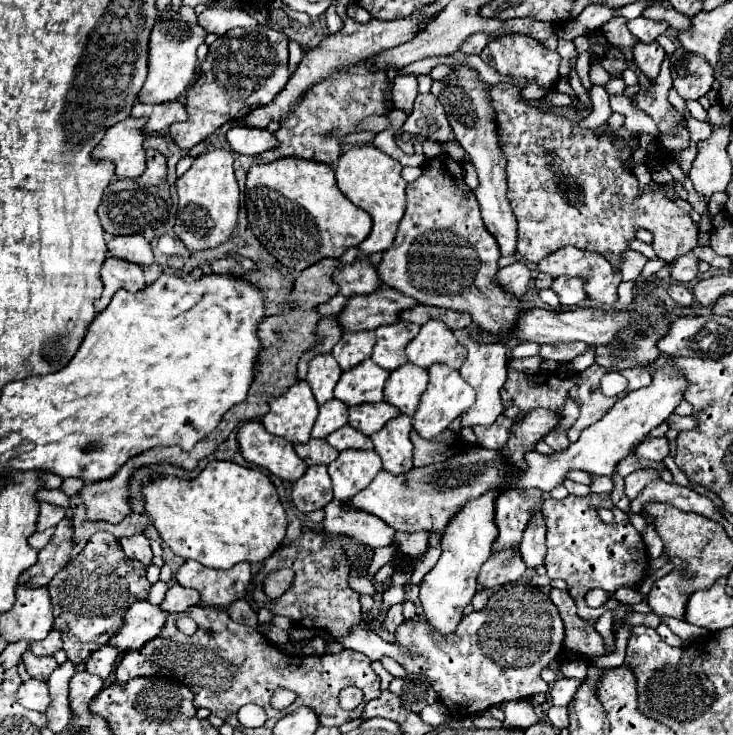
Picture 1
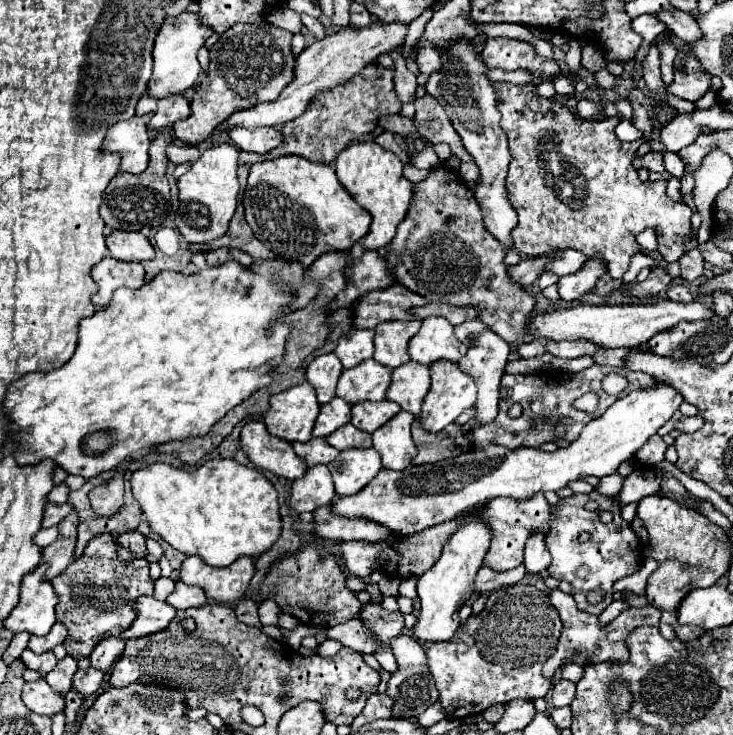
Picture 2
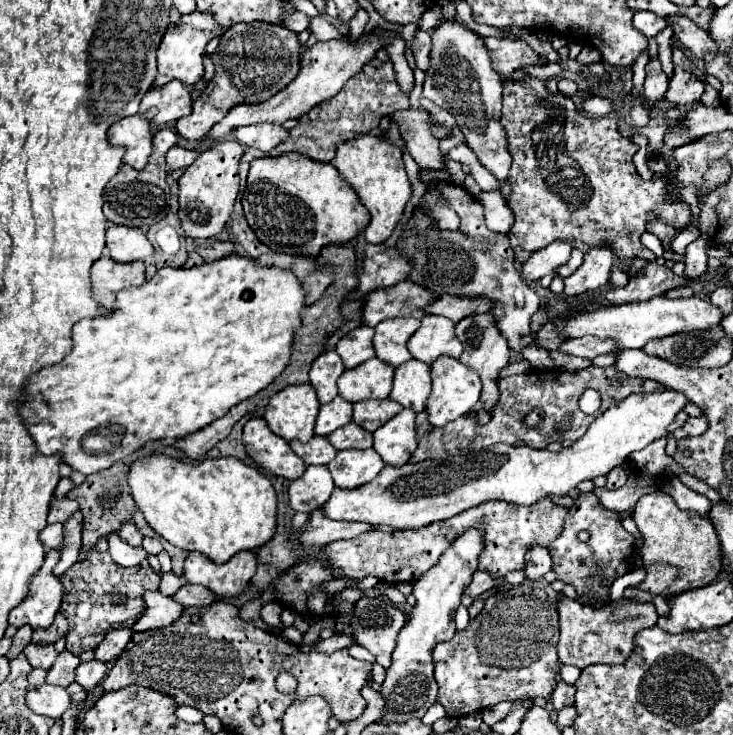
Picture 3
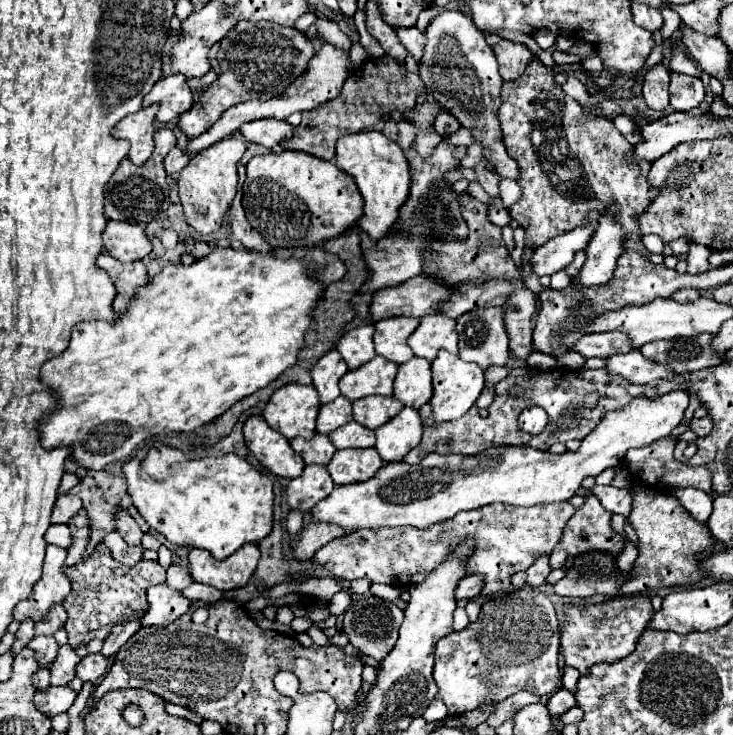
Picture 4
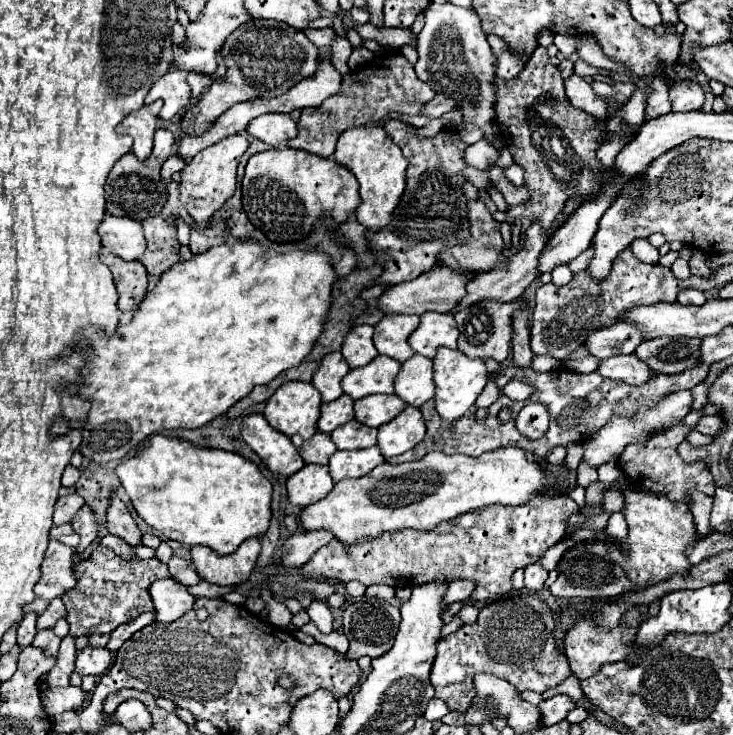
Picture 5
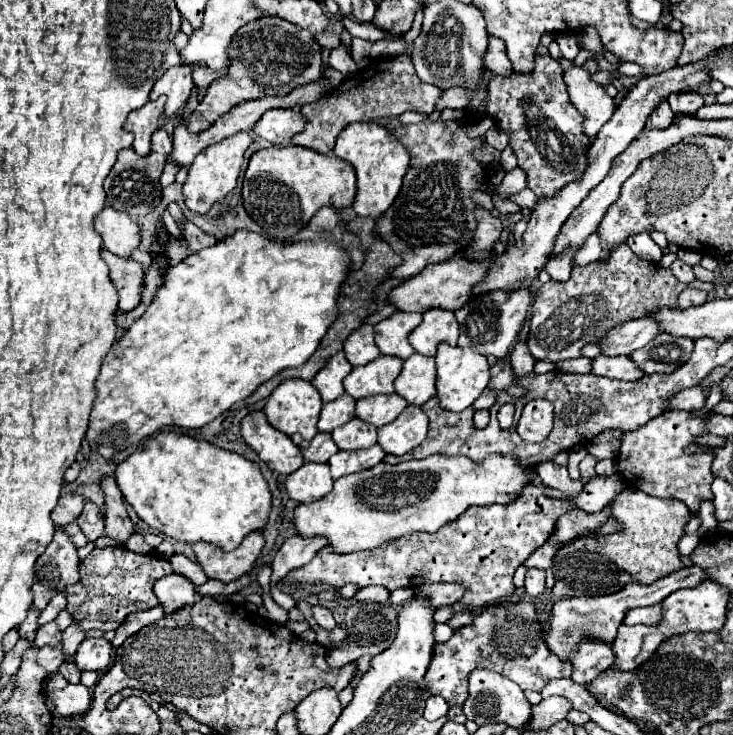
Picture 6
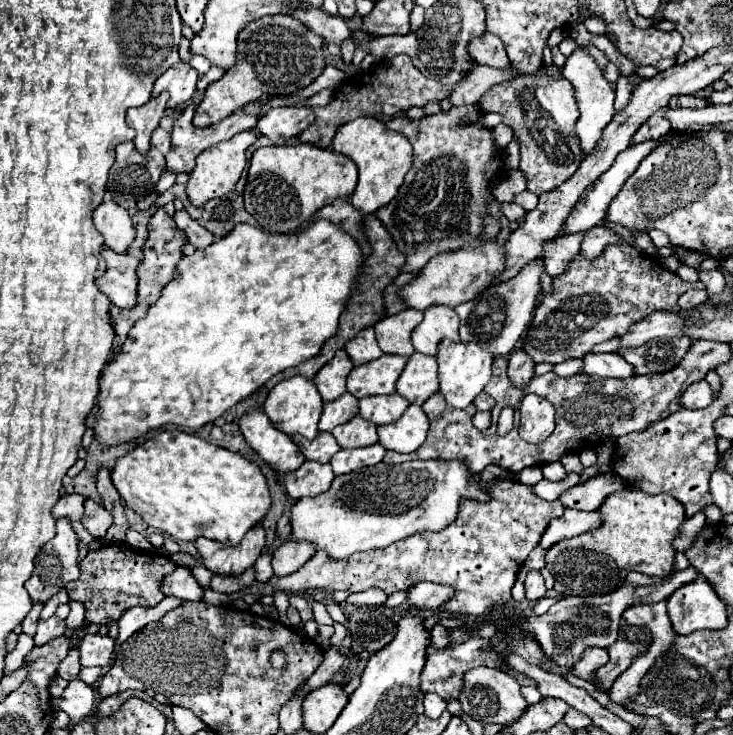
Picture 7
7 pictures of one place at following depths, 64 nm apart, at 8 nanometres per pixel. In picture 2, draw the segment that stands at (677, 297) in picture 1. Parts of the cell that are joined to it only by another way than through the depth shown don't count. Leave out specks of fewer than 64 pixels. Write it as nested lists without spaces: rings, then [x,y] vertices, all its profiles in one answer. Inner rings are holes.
[[[682,284],[668,288],[666,296],[668,296],[670,300],[678,300],[678,302],[692,302],[692,300],[694,300],[692,294],[690,294],[690,290],[688,290],[686,286],[682,286]]]

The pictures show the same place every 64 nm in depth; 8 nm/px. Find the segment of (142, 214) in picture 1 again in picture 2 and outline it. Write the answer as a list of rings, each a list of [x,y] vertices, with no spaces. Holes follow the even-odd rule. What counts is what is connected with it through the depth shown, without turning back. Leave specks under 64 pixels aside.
[[[162,130],[150,144],[150,164],[142,174],[130,174],[130,172],[118,172],[108,188],[104,190],[104,200],[100,206],[100,214],[108,228],[112,230],[144,230],[160,226],[170,208],[170,186],[166,180],[166,148],[172,144],[174,136],[170,130]]]

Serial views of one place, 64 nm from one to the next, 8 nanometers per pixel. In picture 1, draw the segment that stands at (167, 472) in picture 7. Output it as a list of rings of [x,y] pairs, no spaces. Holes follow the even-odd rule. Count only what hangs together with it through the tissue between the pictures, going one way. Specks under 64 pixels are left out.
[[[208,462],[208,466],[192,480],[168,474],[152,476],[142,484],[142,496],[146,514],[158,530],[160,538],[164,538],[164,542],[168,544],[168,548],[178,556],[186,560],[194,558],[208,568],[226,570],[238,562],[262,562],[272,556],[272,552],[282,544],[286,534],[288,520],[274,484],[260,470],[244,468],[234,462]]]

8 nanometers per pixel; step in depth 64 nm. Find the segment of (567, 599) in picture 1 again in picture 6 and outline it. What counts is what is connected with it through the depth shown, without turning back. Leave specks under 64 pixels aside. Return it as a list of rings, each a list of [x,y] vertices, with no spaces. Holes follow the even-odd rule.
[[[586,640],[578,646],[578,652],[570,656],[572,660],[572,680],[588,686],[600,672],[604,672],[612,662],[614,654],[610,644],[596,640]]]

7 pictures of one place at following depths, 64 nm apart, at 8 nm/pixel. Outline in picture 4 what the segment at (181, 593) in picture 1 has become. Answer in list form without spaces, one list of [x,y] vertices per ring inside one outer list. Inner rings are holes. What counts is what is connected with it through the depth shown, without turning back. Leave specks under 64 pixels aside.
[[[192,584],[190,588],[182,590],[182,594],[188,598],[188,600],[204,600],[204,602],[216,602],[218,598],[222,598],[222,592],[212,588],[212,586],[206,586],[206,584]]]

